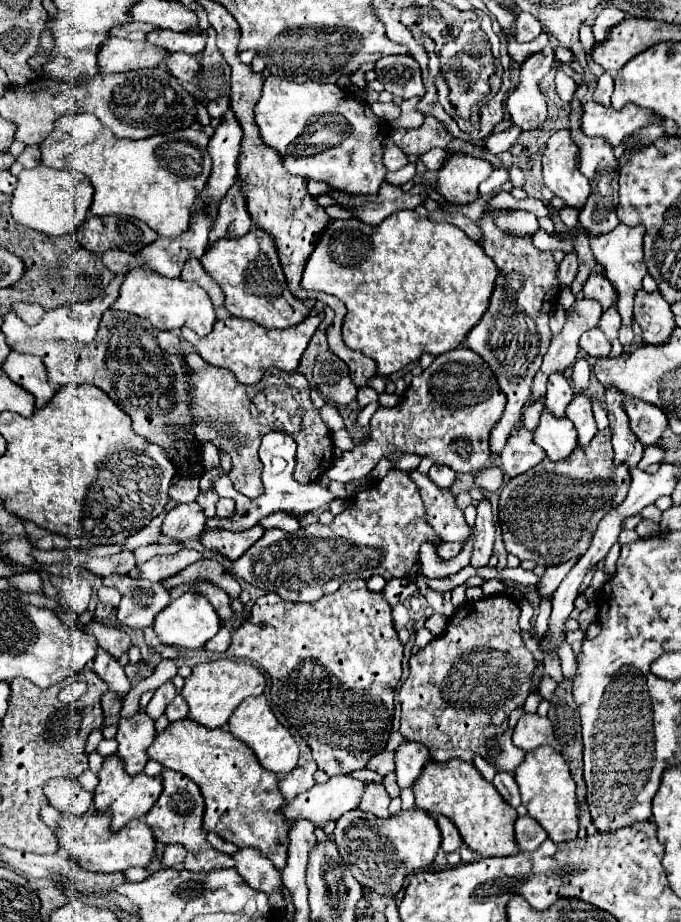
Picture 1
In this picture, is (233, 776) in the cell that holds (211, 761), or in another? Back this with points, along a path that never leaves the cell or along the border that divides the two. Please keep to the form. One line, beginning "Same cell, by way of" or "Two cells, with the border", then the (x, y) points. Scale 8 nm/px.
Same cell, by way of (222, 767)

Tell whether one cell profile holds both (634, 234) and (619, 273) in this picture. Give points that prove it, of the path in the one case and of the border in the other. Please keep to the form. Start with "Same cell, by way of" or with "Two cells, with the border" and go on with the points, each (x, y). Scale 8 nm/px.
Same cell, by way of (616, 254)

